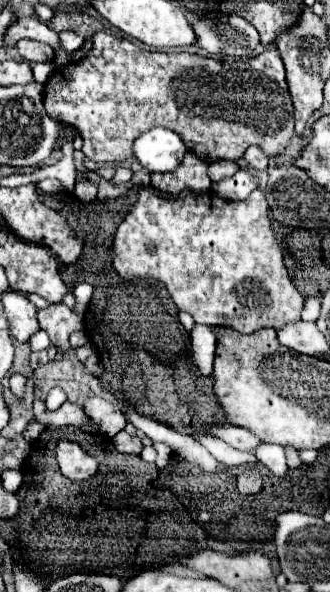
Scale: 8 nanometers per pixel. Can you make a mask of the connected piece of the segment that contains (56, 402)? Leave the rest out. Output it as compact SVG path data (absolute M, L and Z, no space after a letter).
M53 387L53 389L49 391L47 399L45 399L45 405L47 405L47 409L49 409L49 411L55 411L55 409L59 409L65 401L67 401L65 391L63 391L63 389L59 389L59 387Z

